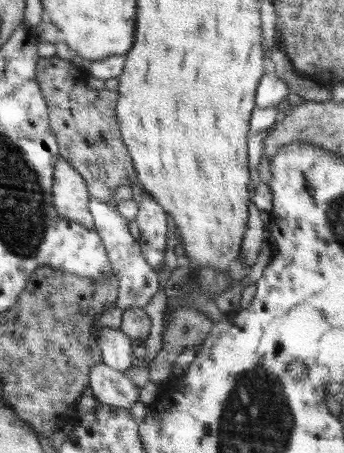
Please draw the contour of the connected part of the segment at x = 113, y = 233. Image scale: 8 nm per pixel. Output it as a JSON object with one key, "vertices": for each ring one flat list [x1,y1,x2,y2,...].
{"vertices":[[90,193,88,209,95,224,96,233,102,238,108,261,112,264,115,276,119,281,119,294,113,306,117,308,144,308,154,296,163,282,156,271,146,262,139,248,139,243,130,234,128,220,124,219,116,209,112,209,108,201,98,200]]}

